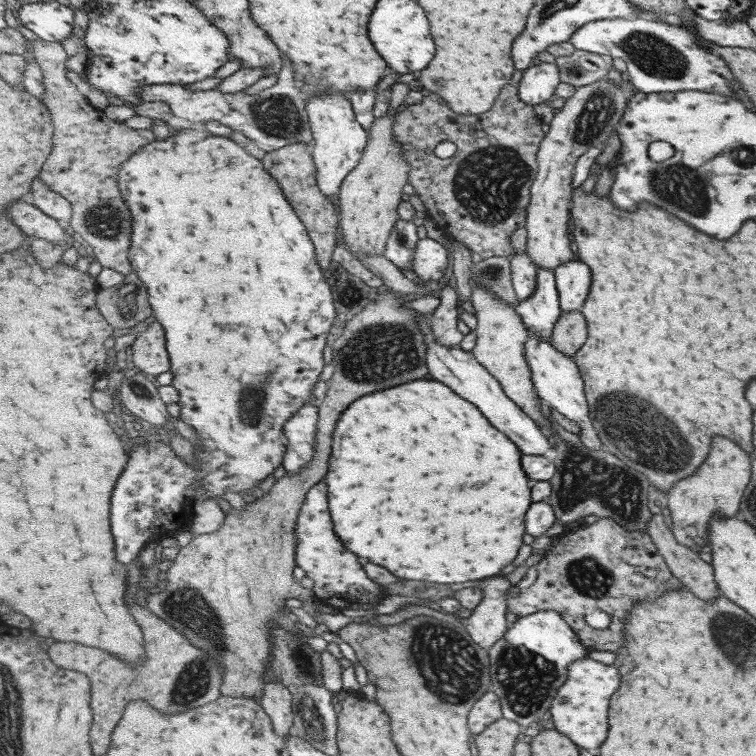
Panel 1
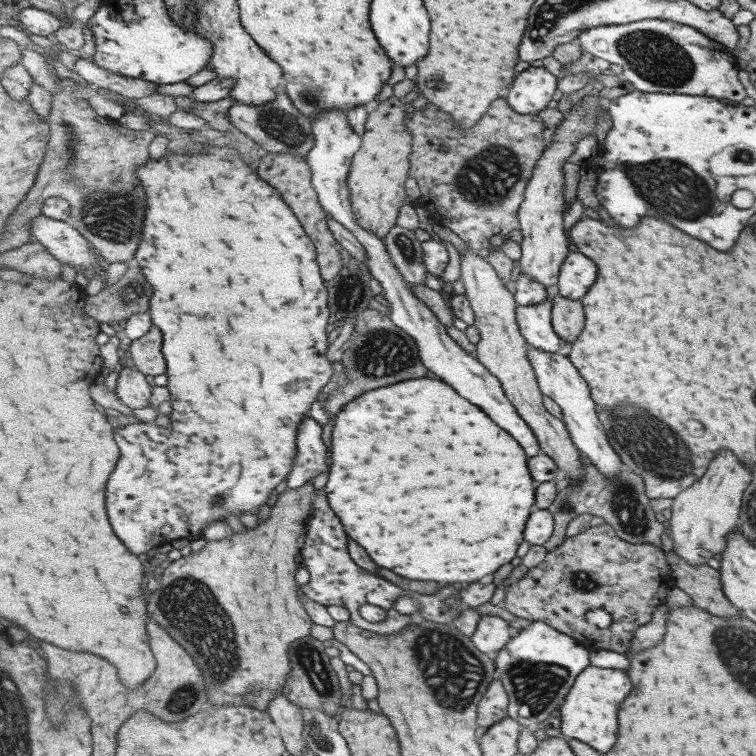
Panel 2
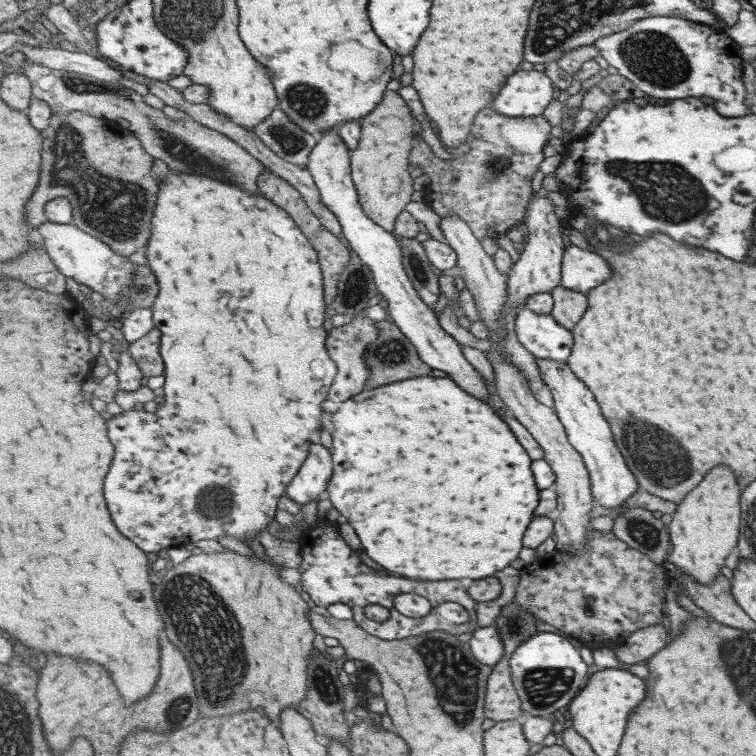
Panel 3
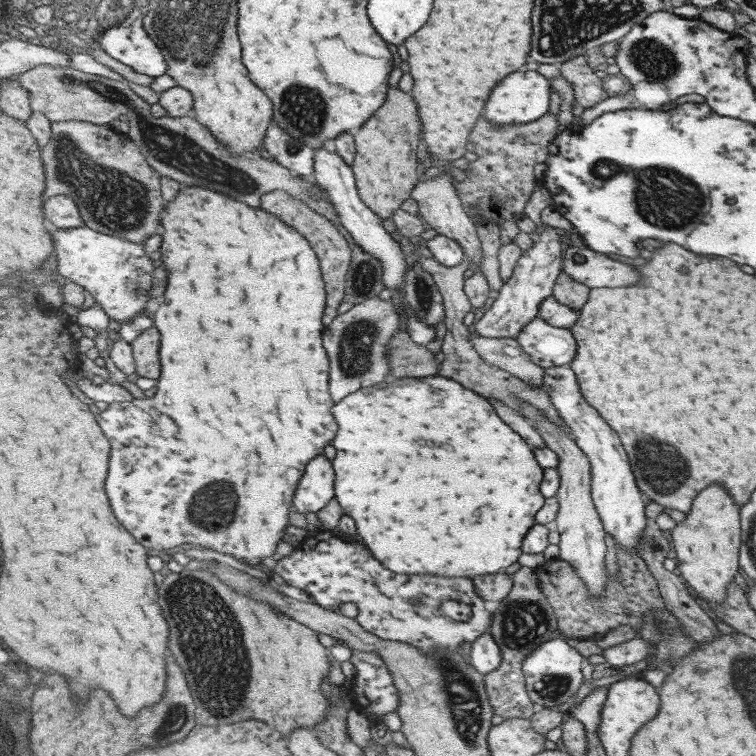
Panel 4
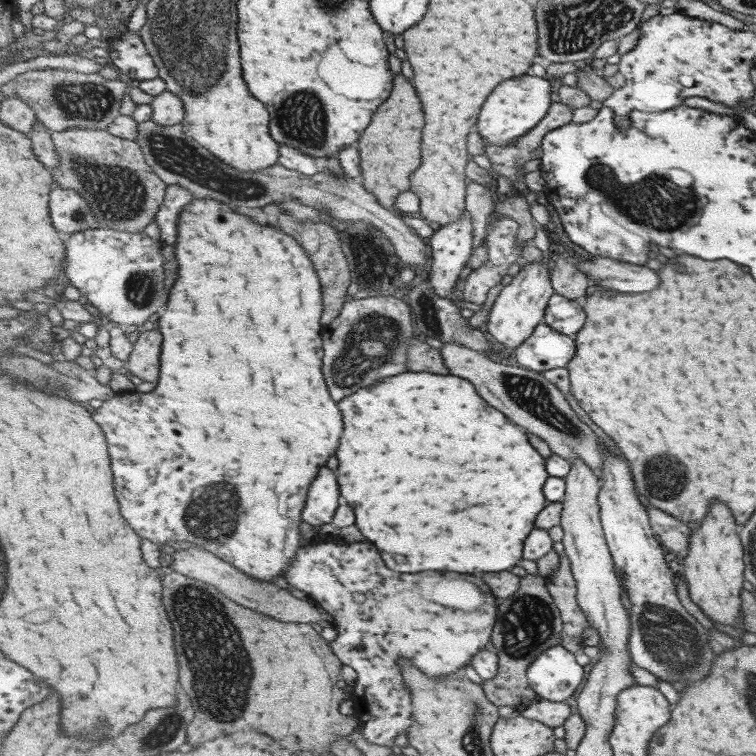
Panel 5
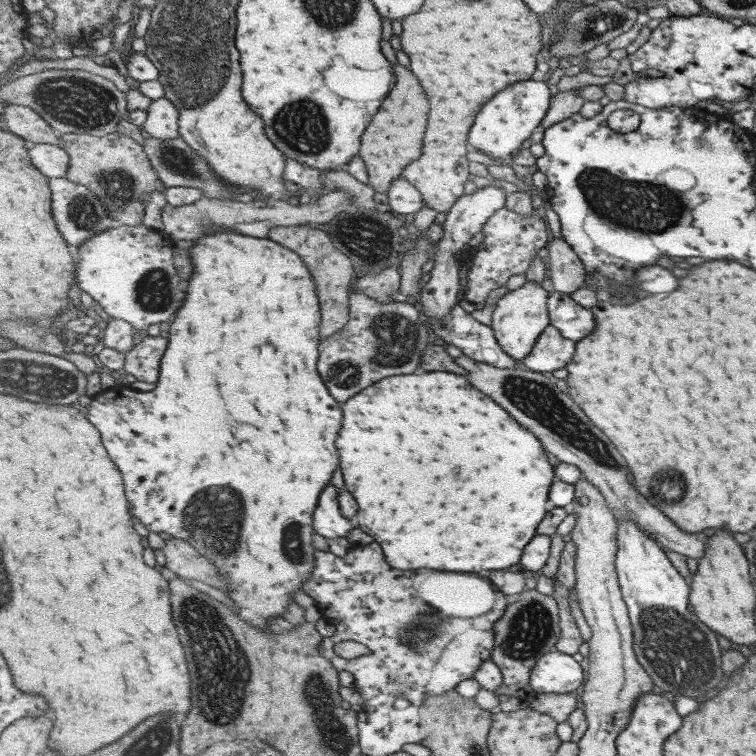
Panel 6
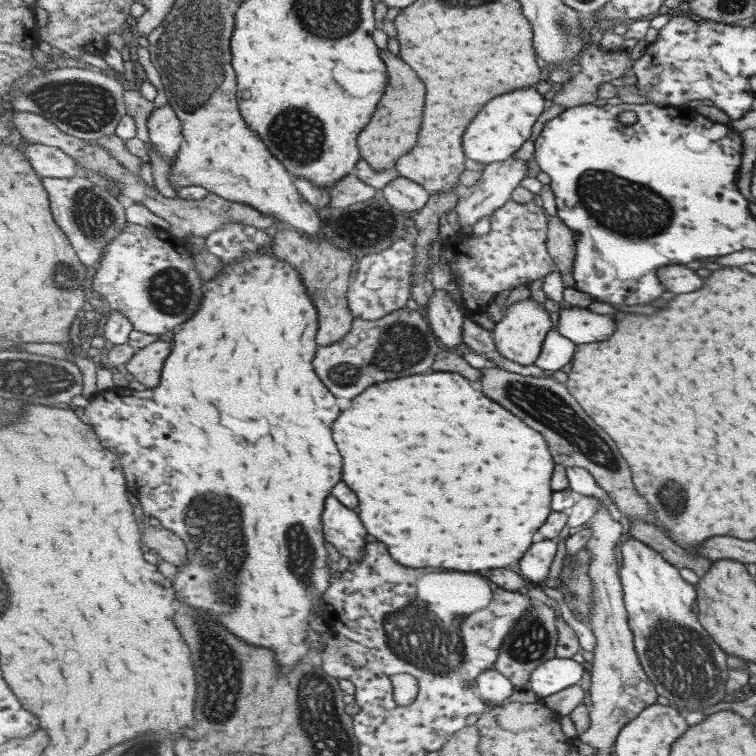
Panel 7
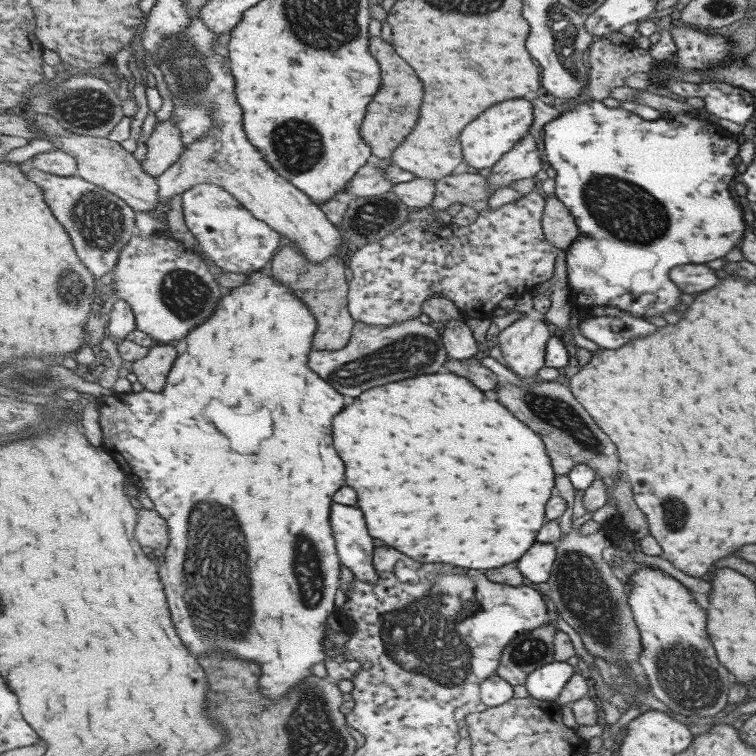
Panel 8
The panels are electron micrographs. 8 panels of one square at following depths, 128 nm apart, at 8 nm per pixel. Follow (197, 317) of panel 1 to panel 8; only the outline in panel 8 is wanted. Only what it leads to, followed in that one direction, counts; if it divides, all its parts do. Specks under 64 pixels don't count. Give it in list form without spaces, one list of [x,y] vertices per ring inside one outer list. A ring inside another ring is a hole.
[[[269,267],[247,275],[249,283],[229,289],[231,294],[225,296],[225,302],[221,302],[221,306],[217,308],[217,314],[187,338],[187,350],[177,360],[173,374],[169,374],[168,377],[169,386],[165,384],[163,392],[144,389],[136,393],[114,393],[101,397],[97,402],[97,422],[102,435],[101,447],[120,463],[125,478],[149,496],[154,508],[169,526],[171,541],[167,550],[162,553],[165,559],[161,564],[161,578],[165,584],[165,592],[169,594],[169,610],[173,610],[173,622],[177,626],[177,632],[181,634],[181,640],[185,642],[185,646],[193,648],[193,654],[197,656],[225,650],[235,658],[253,660],[261,664],[263,674],[259,678],[259,686],[269,700],[279,700],[312,676],[315,664],[327,660],[325,618],[331,616],[331,612],[335,610],[342,564],[331,525],[331,506],[337,490],[345,486],[345,464],[333,446],[333,418],[345,408],[345,396],[307,366],[318,330],[318,321],[306,304],[297,297],[295,290],[291,290],[287,284],[277,282]]]

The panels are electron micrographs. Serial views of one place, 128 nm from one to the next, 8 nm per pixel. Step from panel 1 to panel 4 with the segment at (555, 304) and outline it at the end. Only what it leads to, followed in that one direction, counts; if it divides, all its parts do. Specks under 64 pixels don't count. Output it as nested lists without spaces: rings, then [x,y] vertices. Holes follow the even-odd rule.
[[[540,317],[532,321],[516,340],[518,344],[523,346],[525,352],[531,356],[530,360],[543,369],[570,366],[578,351],[578,343],[571,329],[550,326],[547,321]]]

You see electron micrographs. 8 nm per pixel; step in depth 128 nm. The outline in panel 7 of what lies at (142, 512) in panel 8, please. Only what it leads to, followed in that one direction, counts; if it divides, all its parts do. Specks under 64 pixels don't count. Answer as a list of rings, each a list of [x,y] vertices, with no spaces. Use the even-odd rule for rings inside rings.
[[[151,526],[144,527],[142,541],[148,548],[156,550],[160,559],[170,562],[177,568],[188,566],[189,550],[185,540],[177,533],[163,527]]]

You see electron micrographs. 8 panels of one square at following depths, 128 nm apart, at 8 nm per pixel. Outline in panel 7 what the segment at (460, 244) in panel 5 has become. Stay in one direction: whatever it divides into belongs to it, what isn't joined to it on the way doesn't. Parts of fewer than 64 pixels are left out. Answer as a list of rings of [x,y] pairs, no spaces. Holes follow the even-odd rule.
[[[511,157],[504,161],[486,165],[475,185],[466,187],[459,196],[455,212],[459,216],[459,225],[473,225],[483,216],[492,216],[497,209],[507,204],[513,190],[529,176],[529,164],[526,160]],[[435,290],[433,296],[426,308],[432,330],[441,343],[451,348],[459,348],[464,343],[466,318],[445,290]]]

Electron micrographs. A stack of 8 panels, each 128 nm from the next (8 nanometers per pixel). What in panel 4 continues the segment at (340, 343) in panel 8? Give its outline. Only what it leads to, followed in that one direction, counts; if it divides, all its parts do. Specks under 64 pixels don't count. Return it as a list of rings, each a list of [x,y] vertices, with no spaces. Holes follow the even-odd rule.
[[[285,190],[267,192],[262,198],[261,207],[267,210],[267,212],[275,214],[277,218],[281,218],[285,224],[289,224],[295,230],[300,231],[308,239],[309,244],[316,251],[317,256],[319,256],[322,274],[324,275],[325,282],[327,282],[327,294],[329,294],[327,296],[329,302],[327,302],[326,306],[327,314],[325,314],[325,324],[331,324],[337,318],[339,306],[345,302],[346,298],[345,290],[347,290],[347,287],[345,287],[345,282],[353,262],[352,245],[348,241],[348,237],[332,219],[328,219],[323,214],[319,214],[309,204],[305,204],[303,200],[291,196]]]

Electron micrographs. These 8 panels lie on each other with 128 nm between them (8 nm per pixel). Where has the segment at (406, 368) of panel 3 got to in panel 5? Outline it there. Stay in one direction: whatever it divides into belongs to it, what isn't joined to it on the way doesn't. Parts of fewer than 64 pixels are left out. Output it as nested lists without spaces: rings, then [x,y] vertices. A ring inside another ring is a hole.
[[[415,338],[409,348],[409,368],[411,372],[431,372],[431,374],[450,375],[451,370],[446,366],[441,349],[433,348],[423,341]]]

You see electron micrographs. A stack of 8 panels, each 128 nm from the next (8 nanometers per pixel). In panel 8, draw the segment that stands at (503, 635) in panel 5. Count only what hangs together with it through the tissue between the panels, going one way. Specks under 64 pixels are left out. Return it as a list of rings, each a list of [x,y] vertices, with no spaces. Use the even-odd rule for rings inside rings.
[[[547,624],[512,640],[501,656],[498,675],[513,686],[525,685],[534,670],[556,661],[557,632],[553,625]]]

